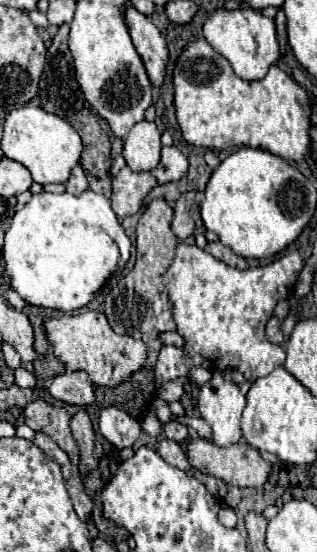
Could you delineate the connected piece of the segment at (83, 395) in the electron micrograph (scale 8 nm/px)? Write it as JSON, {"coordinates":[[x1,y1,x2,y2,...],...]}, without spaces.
{"coordinates":[[82,370,56,376,48,390,56,400,62,400,66,404,76,404,76,406,94,404,92,380]]}

